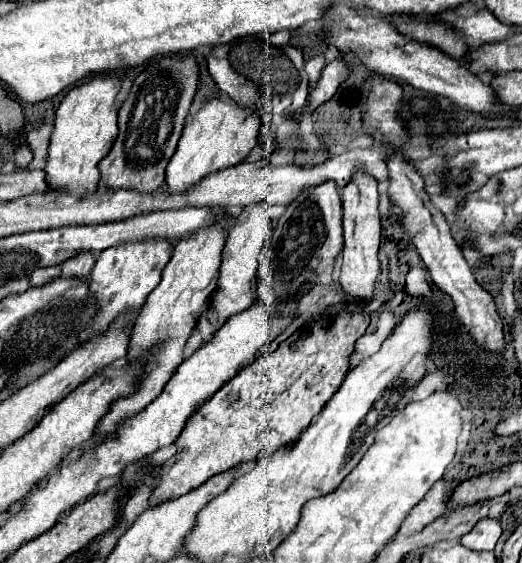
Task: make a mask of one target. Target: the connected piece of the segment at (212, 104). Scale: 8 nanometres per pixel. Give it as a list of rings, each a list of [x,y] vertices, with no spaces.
[[[221,100],[205,102],[195,114],[193,122],[185,126],[179,138],[177,152],[167,164],[163,190],[167,194],[185,192],[189,190],[189,186],[199,184],[205,176],[241,164],[257,146],[257,136],[259,136],[259,118],[257,114],[251,114],[251,110],[245,110],[239,104],[223,104]]]

